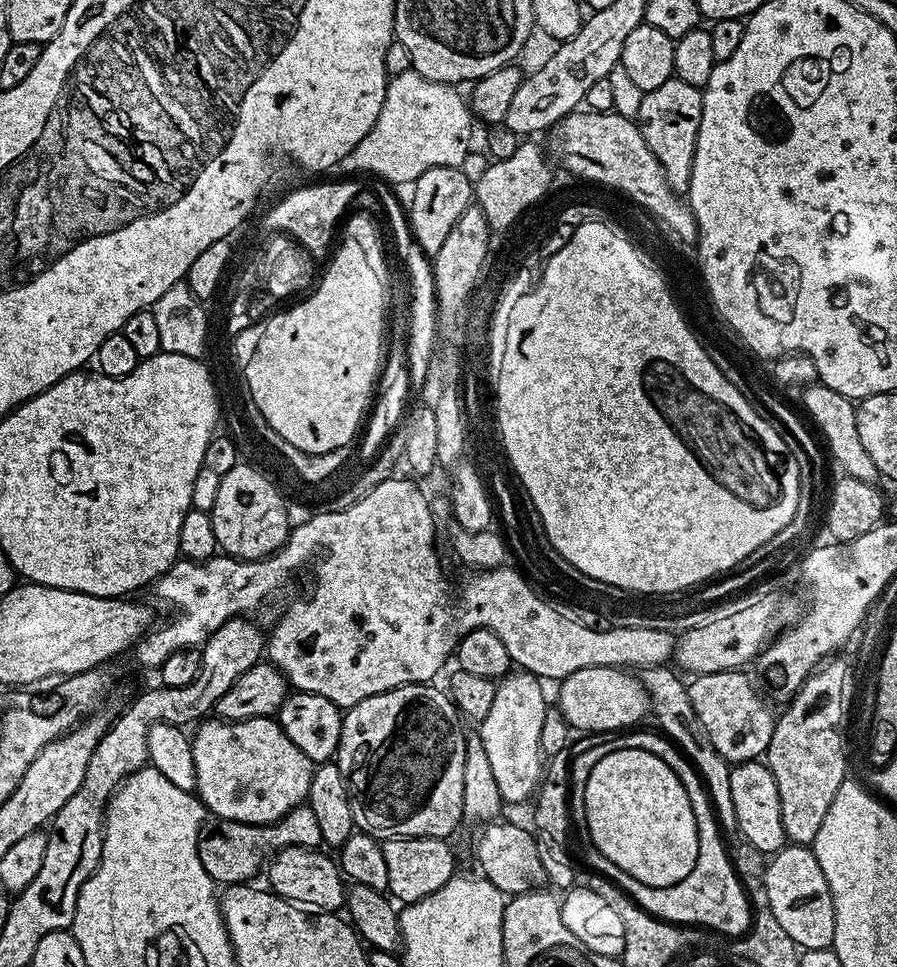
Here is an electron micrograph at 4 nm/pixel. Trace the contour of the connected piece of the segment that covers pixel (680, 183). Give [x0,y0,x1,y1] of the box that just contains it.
[638,78,704,194]

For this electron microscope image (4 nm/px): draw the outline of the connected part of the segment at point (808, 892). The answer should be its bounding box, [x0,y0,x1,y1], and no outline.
[762,843,834,950]

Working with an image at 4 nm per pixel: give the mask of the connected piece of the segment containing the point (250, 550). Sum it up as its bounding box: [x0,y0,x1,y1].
[210,462,290,560]

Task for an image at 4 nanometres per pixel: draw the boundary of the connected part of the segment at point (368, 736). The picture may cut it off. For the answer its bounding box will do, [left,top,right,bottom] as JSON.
[334,683,466,840]

